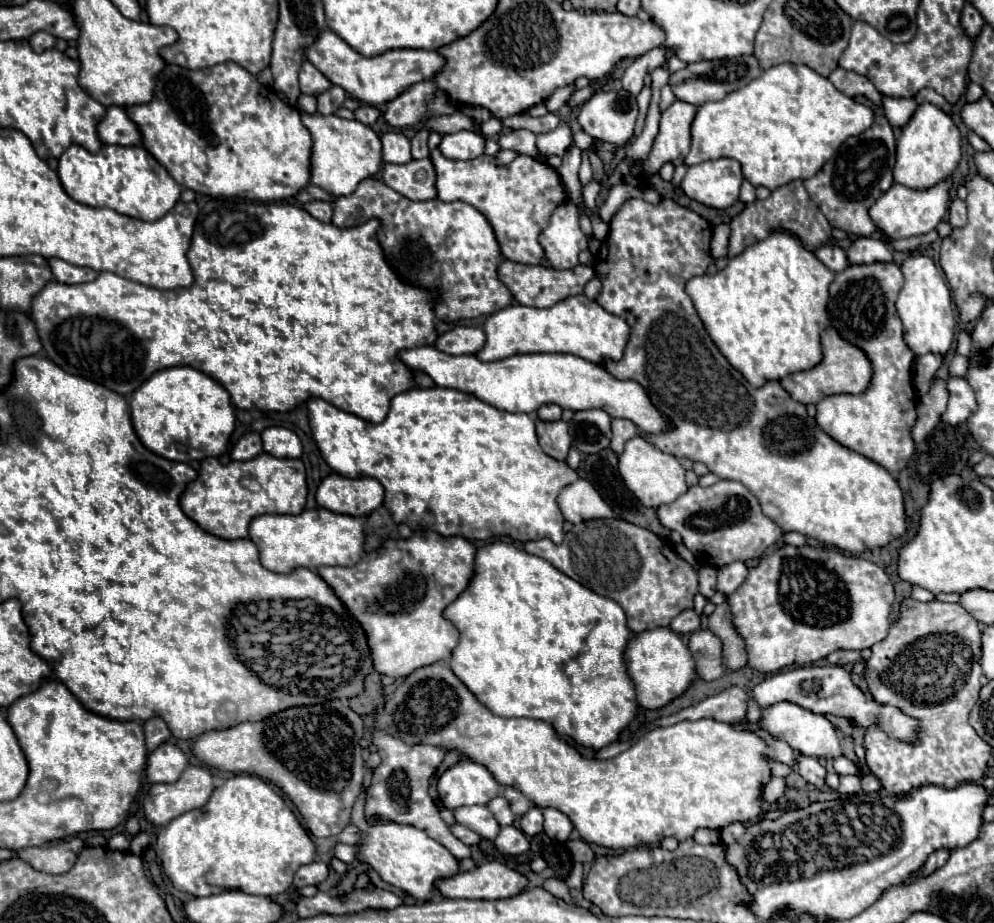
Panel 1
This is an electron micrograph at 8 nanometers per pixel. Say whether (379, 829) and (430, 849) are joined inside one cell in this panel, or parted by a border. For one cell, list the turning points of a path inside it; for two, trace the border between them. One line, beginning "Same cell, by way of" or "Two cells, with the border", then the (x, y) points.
Same cell, by way of (405, 836)

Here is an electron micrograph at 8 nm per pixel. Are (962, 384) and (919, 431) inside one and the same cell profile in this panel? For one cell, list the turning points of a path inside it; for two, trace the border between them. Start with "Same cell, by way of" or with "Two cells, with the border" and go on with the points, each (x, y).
Two cells, with the border (941, 421), (942, 414), (944, 414), (944, 412), (946, 411), (949, 398), (947, 381)

